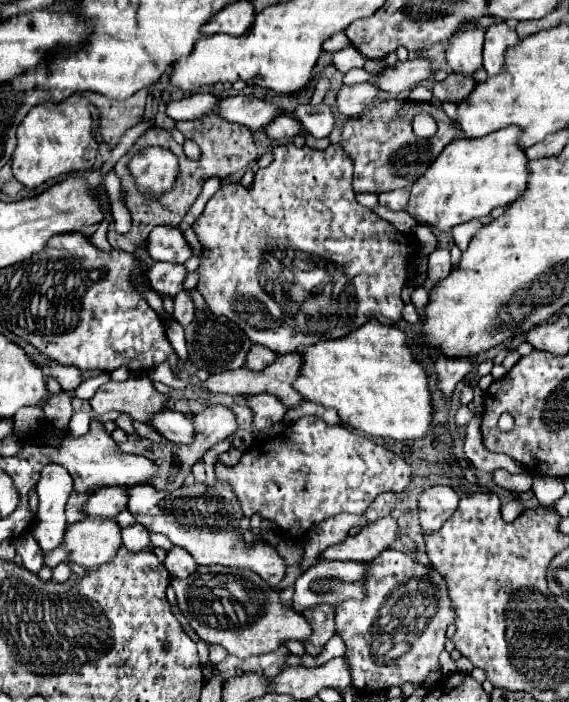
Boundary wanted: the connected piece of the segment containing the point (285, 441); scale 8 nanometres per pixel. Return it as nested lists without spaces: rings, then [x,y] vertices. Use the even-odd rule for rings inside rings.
[[[304,416],[290,424],[284,434],[270,442],[258,442],[246,450],[236,466],[226,466],[216,462],[216,476],[234,486],[234,492],[242,504],[244,516],[260,514],[276,522],[282,530],[290,532],[296,538],[302,538],[314,524],[348,512],[364,516],[366,508],[380,492],[402,492],[410,484],[410,466],[398,454],[386,450],[380,444],[374,444],[370,438],[348,430],[342,424],[328,426],[324,420],[314,416]]]

